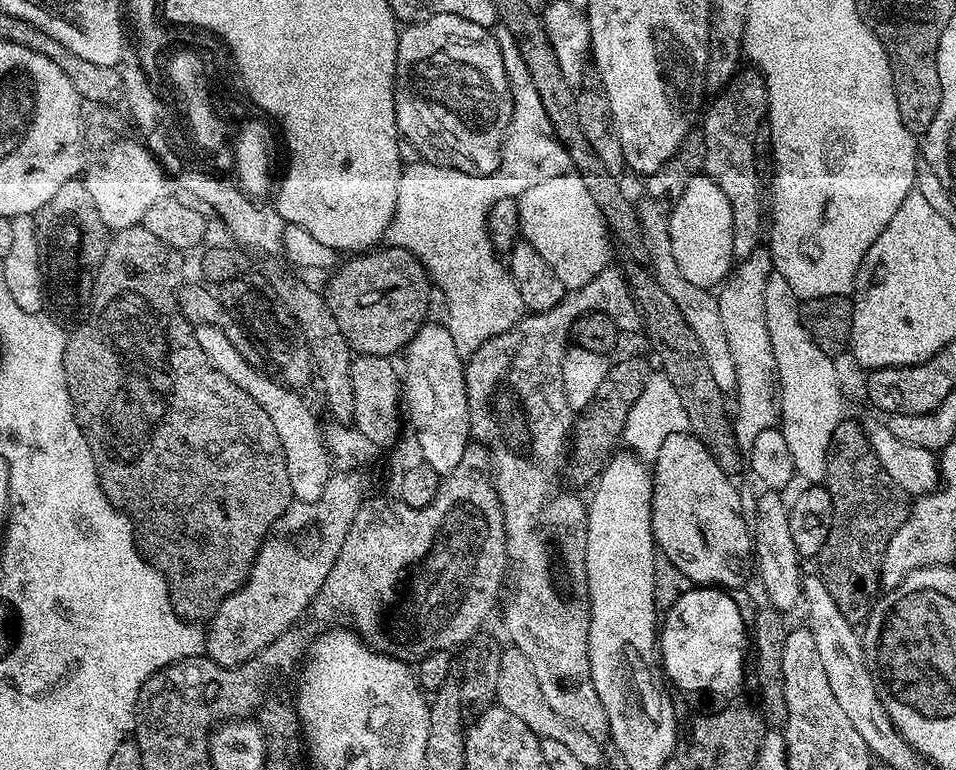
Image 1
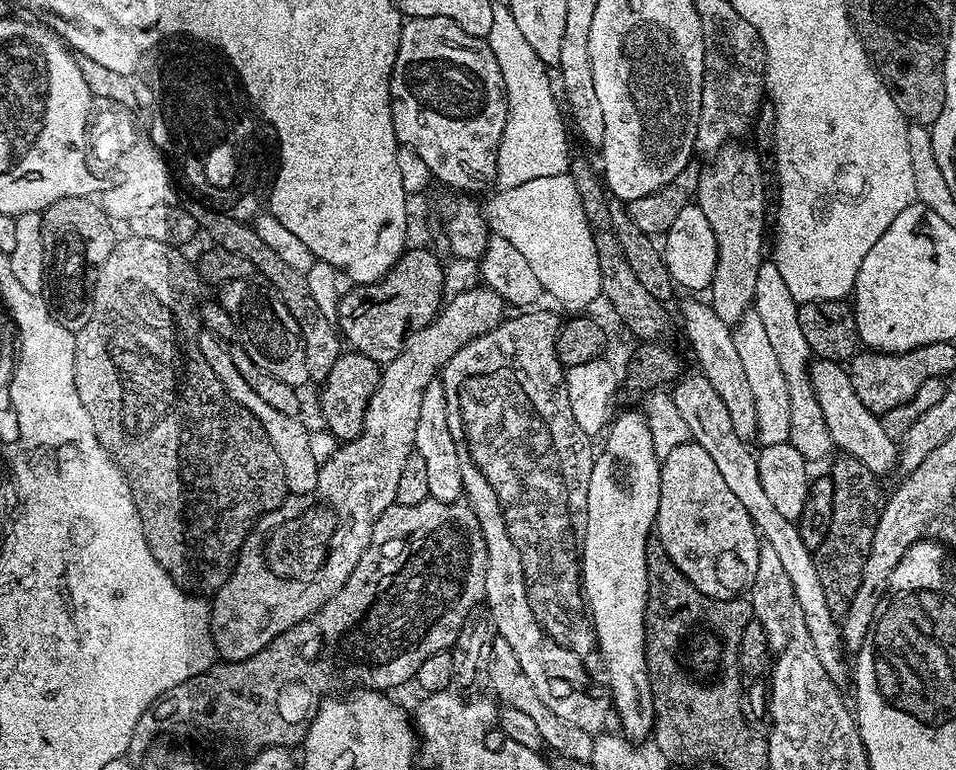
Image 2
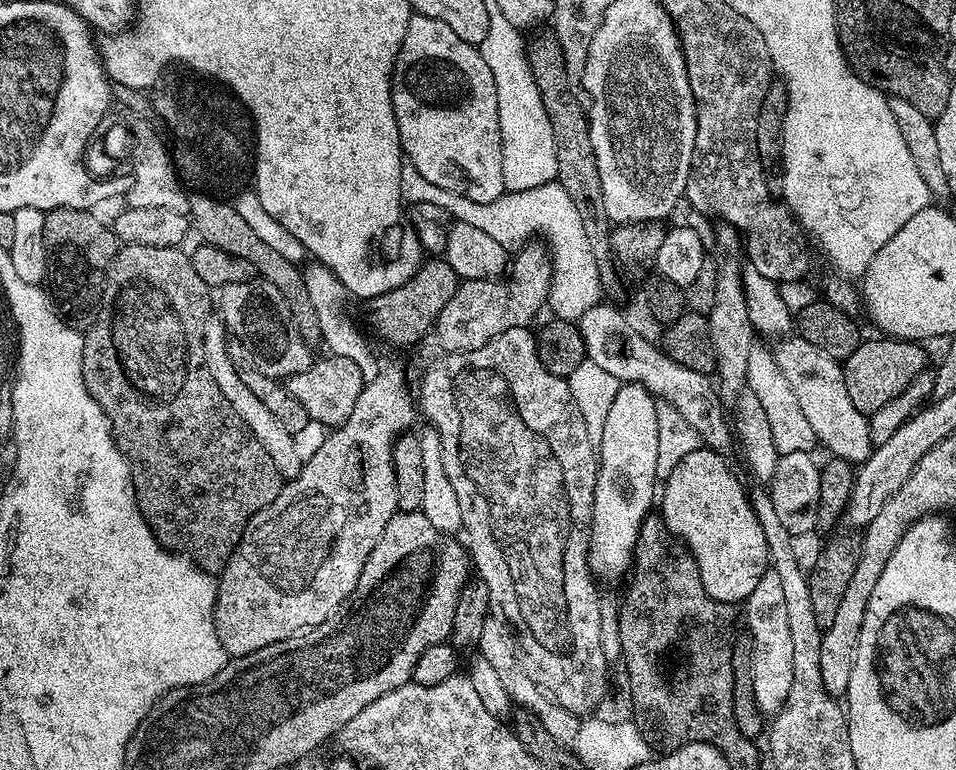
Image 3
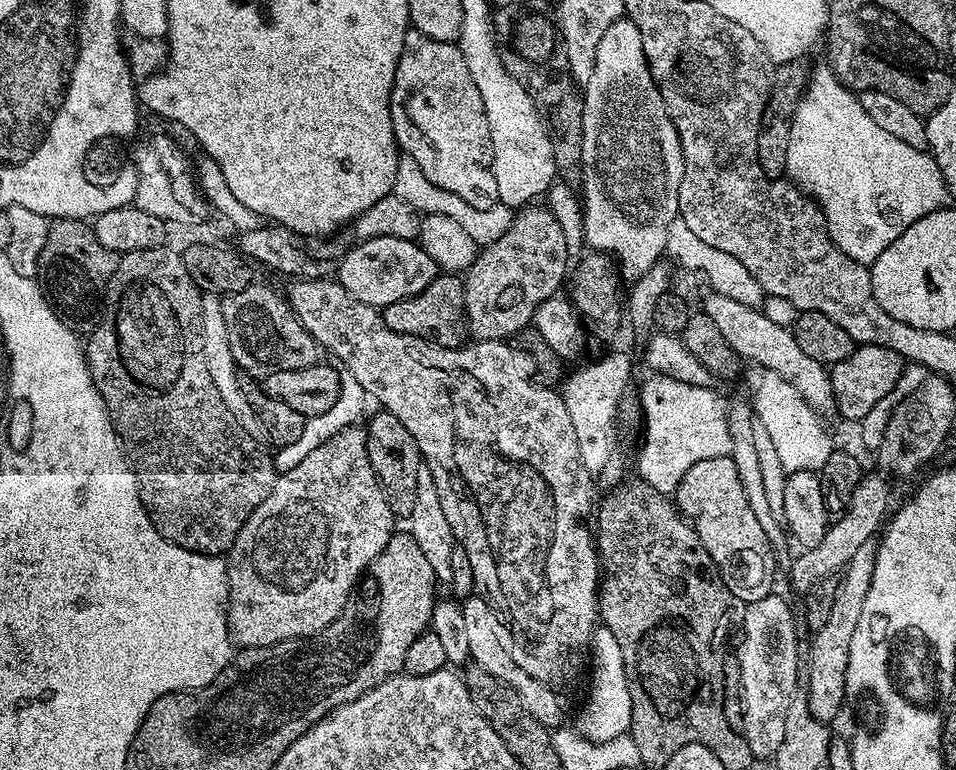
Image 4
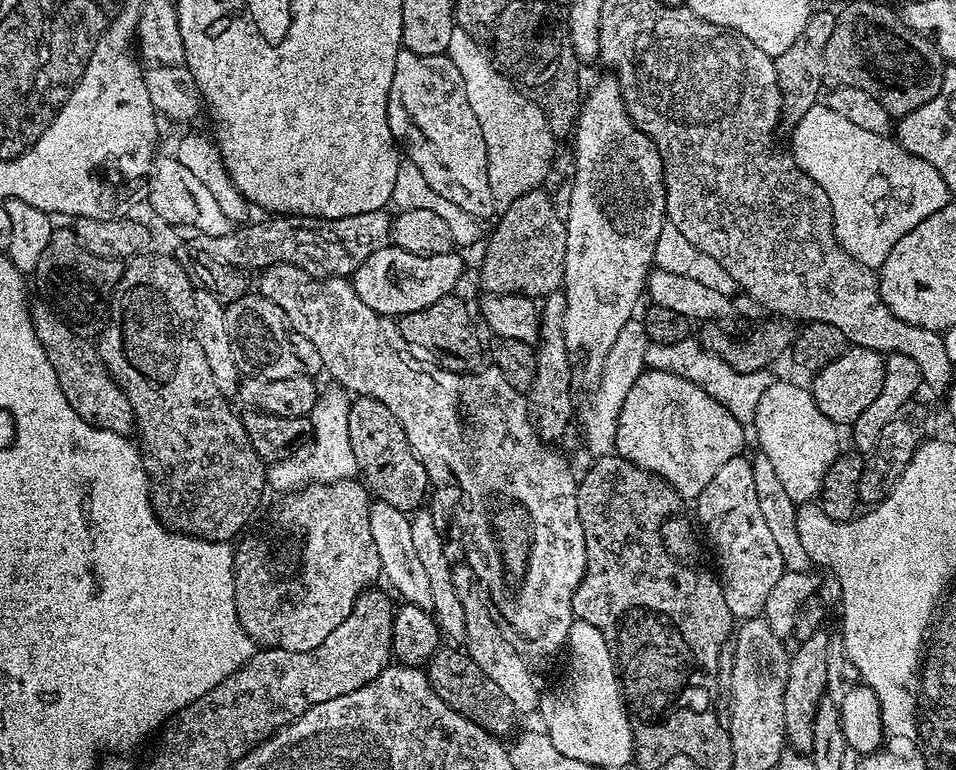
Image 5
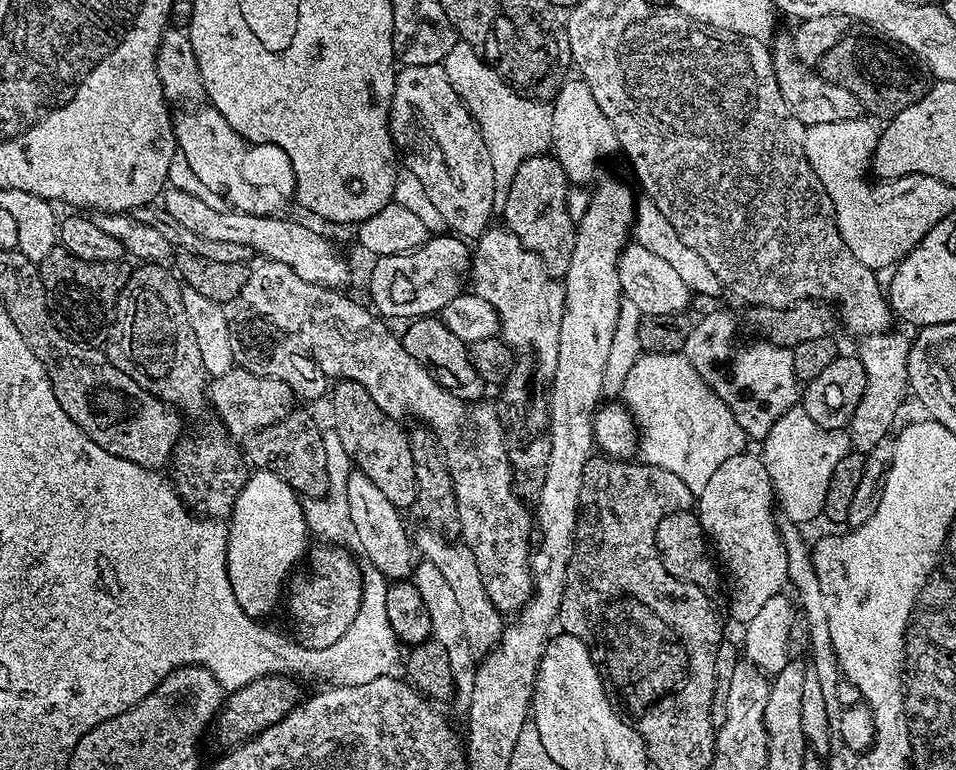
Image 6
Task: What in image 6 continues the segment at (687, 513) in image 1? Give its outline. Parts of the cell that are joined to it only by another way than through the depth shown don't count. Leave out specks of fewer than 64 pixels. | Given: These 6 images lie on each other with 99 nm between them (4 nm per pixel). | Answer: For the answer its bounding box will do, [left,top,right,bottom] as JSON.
[698,450,788,626]

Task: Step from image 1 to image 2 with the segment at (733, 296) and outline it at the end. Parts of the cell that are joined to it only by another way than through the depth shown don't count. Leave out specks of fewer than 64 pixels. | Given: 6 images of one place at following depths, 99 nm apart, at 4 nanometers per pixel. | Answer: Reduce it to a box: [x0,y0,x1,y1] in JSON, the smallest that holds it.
[732,310,790,446]

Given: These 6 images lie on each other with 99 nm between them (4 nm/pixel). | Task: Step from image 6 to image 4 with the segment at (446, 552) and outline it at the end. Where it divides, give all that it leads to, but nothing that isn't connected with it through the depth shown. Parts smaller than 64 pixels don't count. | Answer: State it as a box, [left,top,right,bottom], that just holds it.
[462,594,561,730]

